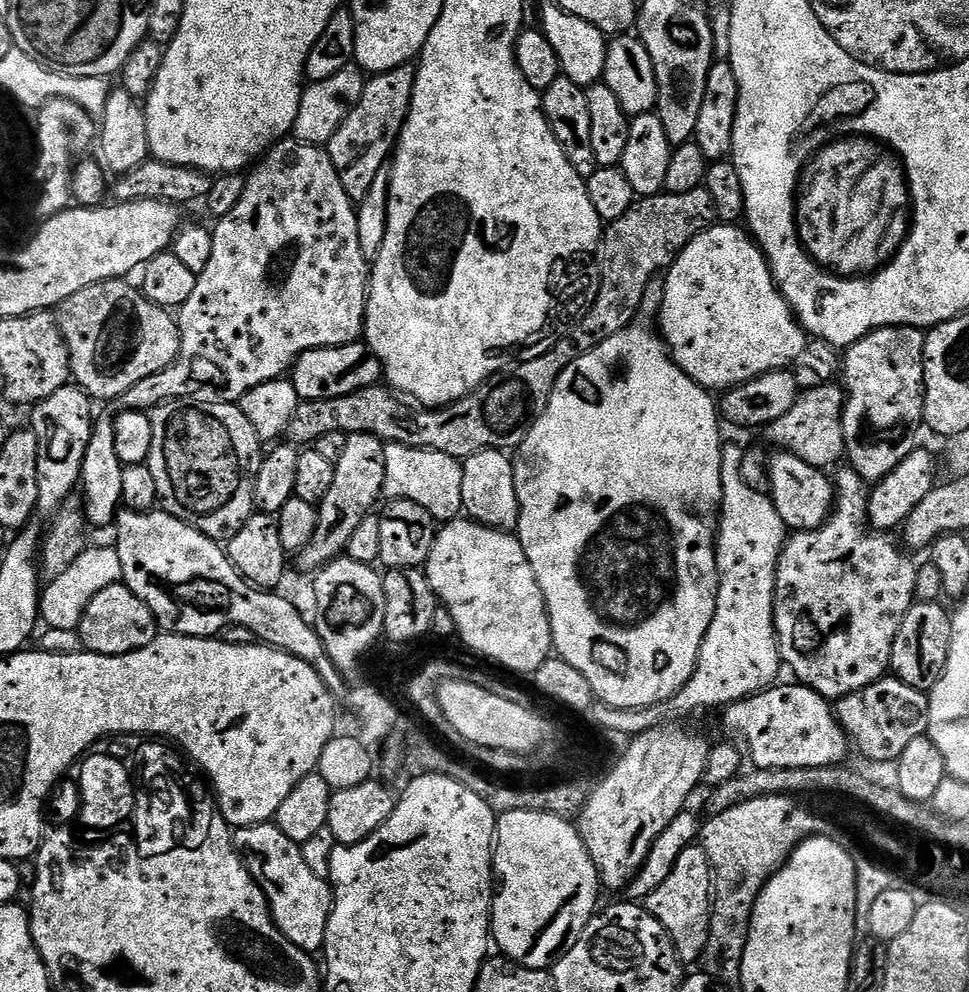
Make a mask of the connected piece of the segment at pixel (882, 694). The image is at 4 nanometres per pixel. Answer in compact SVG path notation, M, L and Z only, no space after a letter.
M885 678L835 701L837 722L844 728L851 747L861 757L878 762L899 760L902 750L928 730L928 693L895 678Z

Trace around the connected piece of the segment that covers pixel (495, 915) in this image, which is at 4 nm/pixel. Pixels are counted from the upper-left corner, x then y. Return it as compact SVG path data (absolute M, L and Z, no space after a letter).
M510 810L496 821L496 842L492 858L498 883L492 898L491 939L503 955L527 968L551 969L552 965L582 938L586 926L598 911L602 885L600 875L571 819L534 810Z

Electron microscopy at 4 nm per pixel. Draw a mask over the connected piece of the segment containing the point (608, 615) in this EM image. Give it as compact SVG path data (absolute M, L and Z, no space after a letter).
M633 322L618 334L606 338L606 342L583 352L574 362L570 362L570 366L562 370L546 410L514 452L514 478L520 503L518 539L538 578L538 586L548 607L555 655L570 662L570 666L574 666L574 670L590 682L593 697L610 708L649 708L663 704L690 682L702 642L716 613L720 585L716 565L716 533L722 502L722 416L717 401L708 389L695 384L672 361L667 344L653 329L652 332L643 328L640 322Z

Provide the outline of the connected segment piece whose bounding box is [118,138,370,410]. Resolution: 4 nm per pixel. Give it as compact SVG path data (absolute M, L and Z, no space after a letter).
M285 138L269 148L259 163L247 173L244 193L238 206L234 206L230 214L219 217L215 221L216 228L211 229L214 251L210 256L210 263L206 265L206 270L198 273L194 294L190 294L190 299L178 310L180 356L166 370L150 378L142 378L138 386L130 386L130 390L126 390L126 394L120 396L119 407L122 406L121 409L124 410L151 410L159 404L167 404L169 400L203 397L200 396L203 392L213 392L216 395L213 397L220 402L238 402L246 393L254 390L254 386L281 379L295 364L297 356L301 356L306 350L357 343L364 334L364 315L368 306L370 279L370 262L366 254L362 254L362 241L358 238L357 211L357 205L353 204L352 199L346 194L346 186L342 186L342 178L338 178L338 170L334 170L334 162L323 147L303 144L295 138Z

